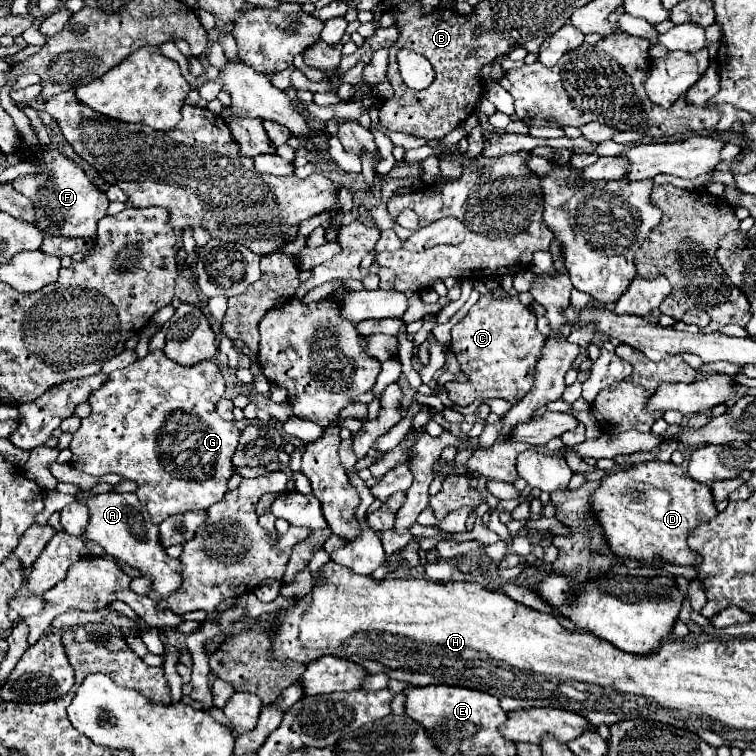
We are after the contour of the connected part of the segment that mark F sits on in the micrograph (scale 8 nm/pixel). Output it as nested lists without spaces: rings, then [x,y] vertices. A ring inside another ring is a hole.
[[[49,143],[49,145],[21,145],[17,149],[17,155],[25,161],[33,161],[41,173],[33,175],[23,175],[13,181],[15,191],[21,195],[29,197],[35,207],[35,219],[37,219],[37,229],[41,233],[49,235],[63,235],[63,237],[95,237],[97,233],[97,221],[107,215],[107,205],[109,199],[103,191],[99,191],[97,185],[89,181],[89,177],[83,173],[83,169],[69,159],[59,145]],[[23,151],[29,151],[23,155]]]

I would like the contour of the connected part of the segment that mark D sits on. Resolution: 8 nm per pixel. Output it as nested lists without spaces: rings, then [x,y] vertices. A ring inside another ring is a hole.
[[[649,461],[629,471],[607,475],[595,491],[595,511],[603,521],[611,549],[619,557],[651,565],[655,561],[671,565],[701,565],[701,555],[687,547],[687,535],[701,523],[717,515],[711,489],[693,481],[679,465]]]

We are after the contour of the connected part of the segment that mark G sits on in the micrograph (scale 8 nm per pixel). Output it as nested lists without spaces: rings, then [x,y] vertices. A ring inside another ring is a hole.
[[[157,349],[157,351],[149,351],[145,357],[137,359],[135,363],[127,365],[125,369],[113,371],[113,373],[109,375],[107,383],[105,383],[99,391],[91,393],[89,405],[91,405],[93,411],[91,411],[91,415],[89,415],[87,419],[81,419],[79,431],[73,433],[73,441],[71,441],[71,447],[69,447],[71,453],[73,453],[71,465],[73,465],[75,469],[79,469],[79,471],[85,471],[85,473],[93,475],[93,477],[103,477],[103,475],[107,475],[107,473],[117,473],[117,475],[121,475],[123,479],[135,481],[135,483],[139,485],[139,491],[137,491],[137,493],[139,493],[139,501],[147,507],[151,521],[157,523],[157,525],[159,525],[161,521],[165,521],[167,517],[171,517],[171,515],[181,515],[181,513],[187,513],[187,511],[205,511],[205,509],[209,509],[213,503],[221,501],[221,499],[225,497],[225,493],[227,493],[227,481],[229,481],[229,477],[233,475],[231,455],[235,453],[235,447],[237,447],[239,435],[241,435],[235,423],[223,421],[223,419],[217,415],[217,411],[215,411],[215,405],[217,405],[217,401],[223,397],[223,391],[225,391],[225,381],[223,381],[221,367],[215,365],[211,359],[203,359],[203,361],[197,361],[195,365],[185,367],[185,365],[179,365],[179,363],[171,361],[169,357],[165,357],[165,353],[159,351],[159,349]],[[81,443],[85,443],[87,449],[83,449]]]

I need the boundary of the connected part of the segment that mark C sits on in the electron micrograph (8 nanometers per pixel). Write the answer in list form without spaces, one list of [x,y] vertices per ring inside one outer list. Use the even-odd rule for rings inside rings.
[[[481,295],[479,301],[467,311],[463,319],[459,319],[457,325],[451,329],[451,343],[449,349],[455,353],[455,357],[461,363],[461,371],[469,377],[465,385],[445,385],[449,391],[449,399],[455,405],[471,405],[471,403],[483,403],[487,399],[505,399],[511,405],[519,403],[523,395],[533,387],[535,381],[535,365],[541,357],[545,345],[545,337],[537,329],[537,317],[529,311],[527,305],[523,305],[517,297],[487,297]]]

